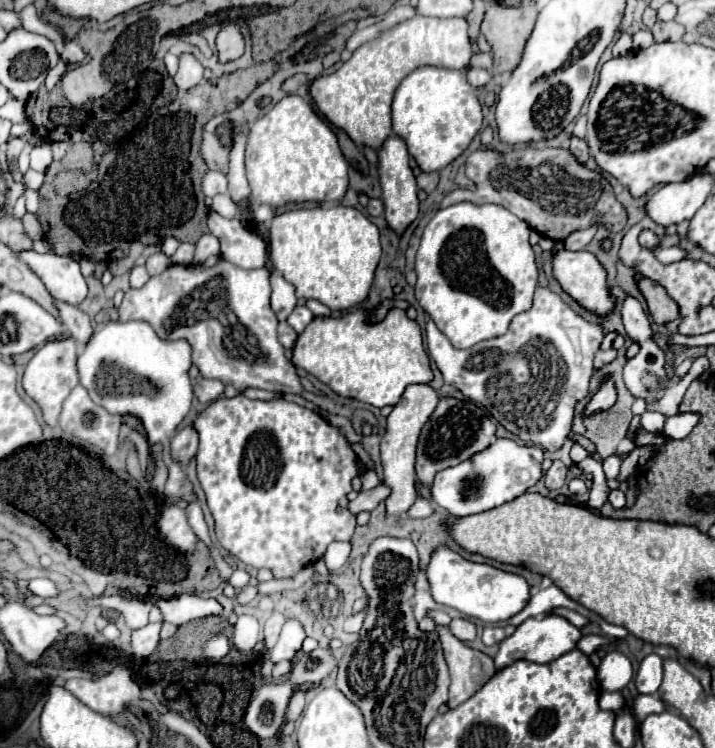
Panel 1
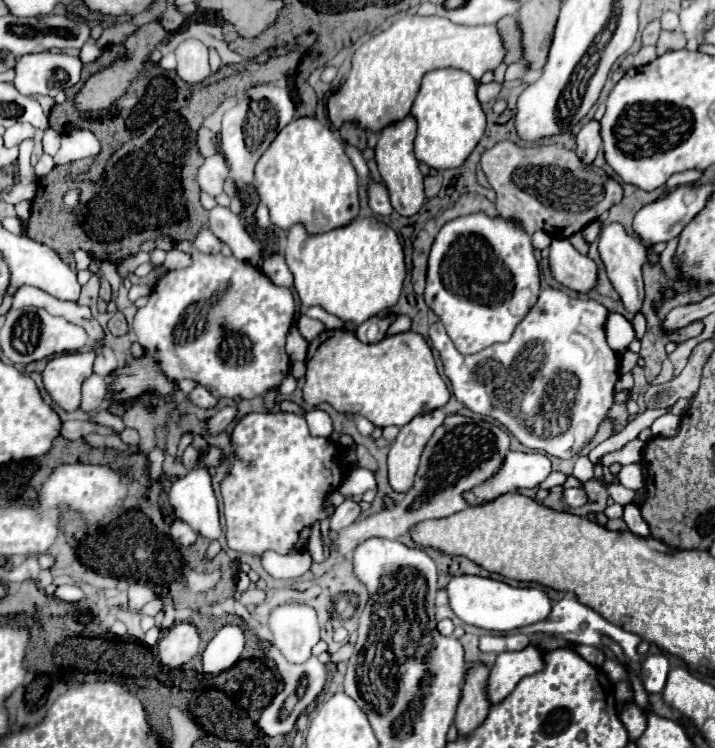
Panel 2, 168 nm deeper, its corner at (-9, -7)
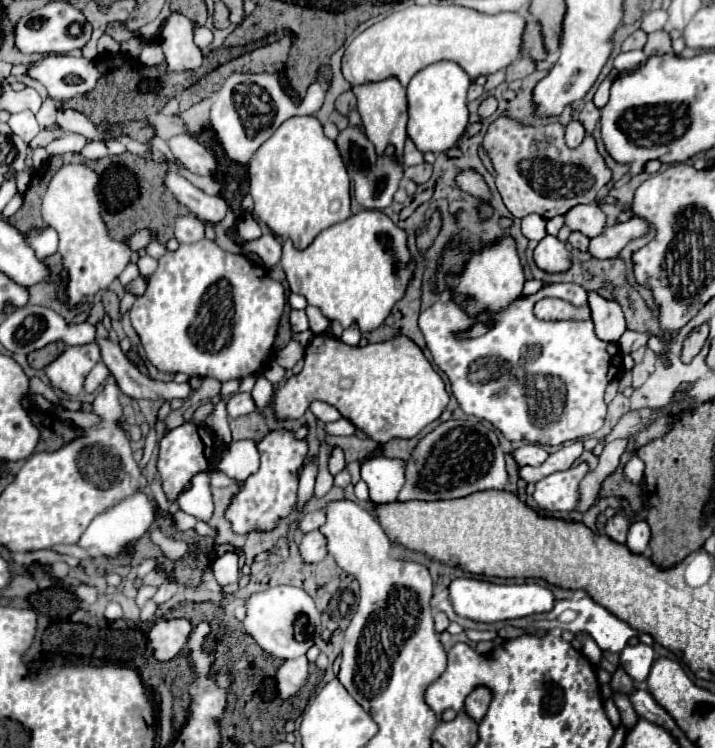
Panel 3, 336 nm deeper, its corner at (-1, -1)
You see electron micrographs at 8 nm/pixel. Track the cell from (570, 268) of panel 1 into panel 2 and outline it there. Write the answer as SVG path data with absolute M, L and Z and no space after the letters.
M566 238L552 240L550 270L558 282L582 294L590 292L598 282L598 268L594 260L580 254Z

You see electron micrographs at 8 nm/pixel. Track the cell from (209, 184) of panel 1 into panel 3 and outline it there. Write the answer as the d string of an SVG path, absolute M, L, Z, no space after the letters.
M178 134L168 140L168 146L190 172L198 176L210 176L216 170L216 160L206 146L196 142L190 134Z

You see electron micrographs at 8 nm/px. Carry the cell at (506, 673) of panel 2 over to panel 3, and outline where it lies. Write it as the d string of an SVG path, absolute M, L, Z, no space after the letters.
M476 688L468 698L466 698L466 704L464 704L464 712L468 718L472 718L474 722L480 722L488 710L488 704L492 700L492 694L488 688Z

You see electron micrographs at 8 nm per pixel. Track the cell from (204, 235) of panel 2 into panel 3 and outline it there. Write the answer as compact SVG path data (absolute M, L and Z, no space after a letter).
M180 216L174 226L174 236L178 242L198 242L204 238L204 224L194 216Z

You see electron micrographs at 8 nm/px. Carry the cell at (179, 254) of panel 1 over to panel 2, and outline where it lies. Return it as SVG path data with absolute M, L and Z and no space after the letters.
M172 248L172 250L168 252L168 256L166 256L164 266L166 266L168 270L186 268L186 266L190 266L190 254L188 254L188 252L182 252L182 250L178 250L178 248Z

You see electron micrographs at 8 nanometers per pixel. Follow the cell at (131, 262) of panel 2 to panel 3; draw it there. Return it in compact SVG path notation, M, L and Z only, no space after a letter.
M66 164L56 172L42 200L42 218L60 236L58 254L62 256L62 266L68 272L68 282L62 294L66 296L68 306L76 306L82 298L106 290L128 266L132 252L126 244L110 238L106 222L102 220L98 174L94 174L94 170L86 164Z

